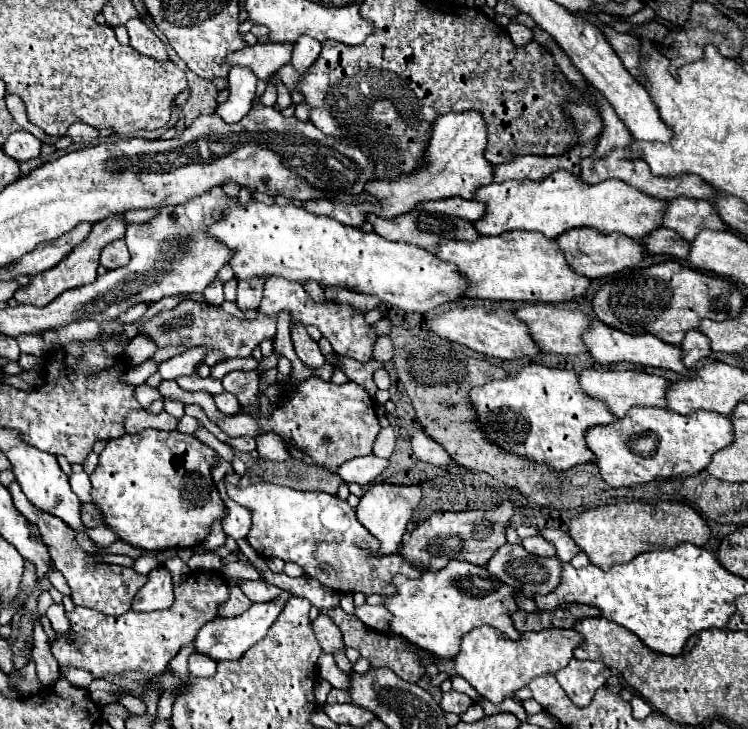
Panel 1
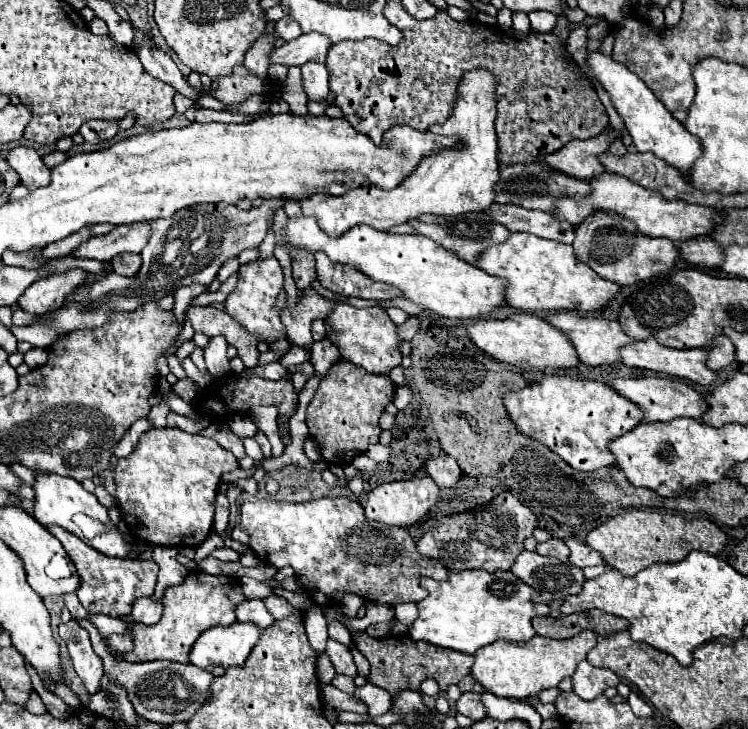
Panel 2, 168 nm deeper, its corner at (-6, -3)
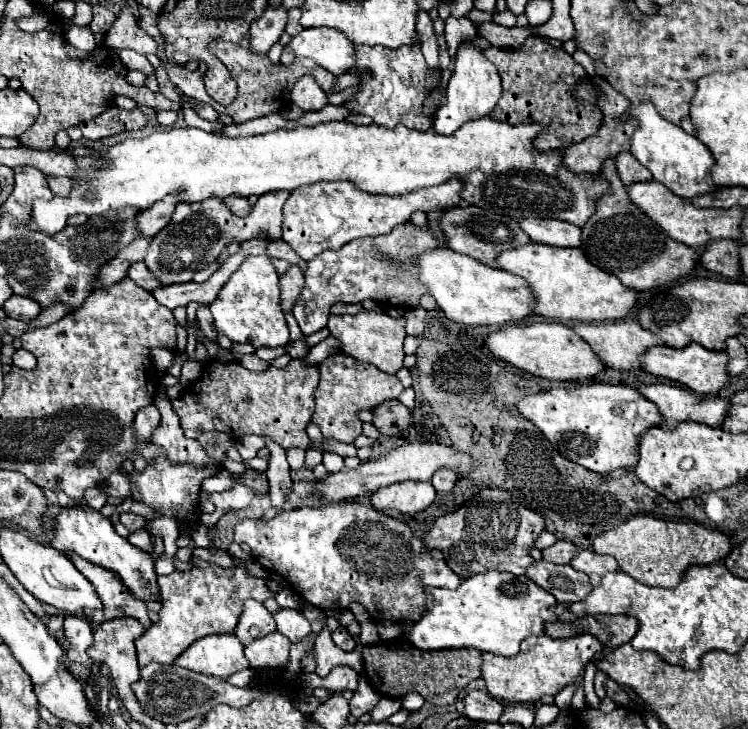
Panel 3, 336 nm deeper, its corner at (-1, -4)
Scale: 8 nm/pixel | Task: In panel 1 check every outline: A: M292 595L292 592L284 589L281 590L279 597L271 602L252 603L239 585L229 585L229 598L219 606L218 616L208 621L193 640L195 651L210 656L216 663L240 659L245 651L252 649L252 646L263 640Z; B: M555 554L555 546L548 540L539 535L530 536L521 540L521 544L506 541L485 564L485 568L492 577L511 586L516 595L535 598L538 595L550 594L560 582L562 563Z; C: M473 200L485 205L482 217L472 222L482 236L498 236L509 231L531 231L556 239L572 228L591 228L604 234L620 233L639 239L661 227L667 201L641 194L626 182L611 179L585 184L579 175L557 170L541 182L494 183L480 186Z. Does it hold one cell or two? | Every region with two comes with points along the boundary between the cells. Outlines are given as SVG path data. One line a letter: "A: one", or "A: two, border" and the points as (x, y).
A: two, border (253, 603), (237, 615), (218, 616)
B: two, border (520, 544), (535, 555), (546, 557), (554, 555)
C: one

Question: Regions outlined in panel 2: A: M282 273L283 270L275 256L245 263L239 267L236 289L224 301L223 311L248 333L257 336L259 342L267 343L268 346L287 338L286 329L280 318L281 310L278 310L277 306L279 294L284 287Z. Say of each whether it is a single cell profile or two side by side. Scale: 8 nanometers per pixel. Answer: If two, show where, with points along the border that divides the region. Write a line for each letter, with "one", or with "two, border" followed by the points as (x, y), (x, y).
A: one

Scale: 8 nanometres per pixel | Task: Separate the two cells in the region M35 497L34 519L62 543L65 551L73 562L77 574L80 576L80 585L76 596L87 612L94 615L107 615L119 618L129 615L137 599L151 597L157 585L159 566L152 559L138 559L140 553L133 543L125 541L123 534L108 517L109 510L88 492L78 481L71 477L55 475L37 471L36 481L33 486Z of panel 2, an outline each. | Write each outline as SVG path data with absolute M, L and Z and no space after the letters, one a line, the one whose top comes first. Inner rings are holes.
M40 470L37 471L33 489L36 493L34 519L43 527L61 527L108 557L138 559L138 549L133 543L125 541L118 527L110 521L108 508L101 505L94 494L88 492L78 481Z
M51 526L47 530L62 543L80 576L81 582L75 592L80 604L87 612L113 618L123 617L129 615L137 599L151 597L154 594L159 566L152 559L145 561L144 559L108 557L95 551L82 539L61 527Z

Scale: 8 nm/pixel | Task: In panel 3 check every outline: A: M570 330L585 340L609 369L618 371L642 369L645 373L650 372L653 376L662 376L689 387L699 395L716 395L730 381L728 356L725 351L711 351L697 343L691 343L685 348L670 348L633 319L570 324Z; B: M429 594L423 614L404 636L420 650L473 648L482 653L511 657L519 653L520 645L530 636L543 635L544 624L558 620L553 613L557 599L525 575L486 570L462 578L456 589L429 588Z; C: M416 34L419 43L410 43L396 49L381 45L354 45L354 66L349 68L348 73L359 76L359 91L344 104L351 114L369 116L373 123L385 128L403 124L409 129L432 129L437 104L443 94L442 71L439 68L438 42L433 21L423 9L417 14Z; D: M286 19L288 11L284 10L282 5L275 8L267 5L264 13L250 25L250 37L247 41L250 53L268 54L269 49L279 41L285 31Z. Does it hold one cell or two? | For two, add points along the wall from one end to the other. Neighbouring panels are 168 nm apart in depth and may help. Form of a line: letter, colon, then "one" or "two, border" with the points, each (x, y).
A: two, border (662, 345), (652, 345), (639, 355), (640, 368)
B: one
C: two, border (419, 42), (420, 51), (426, 63), (431, 68), (438, 67)
D: one

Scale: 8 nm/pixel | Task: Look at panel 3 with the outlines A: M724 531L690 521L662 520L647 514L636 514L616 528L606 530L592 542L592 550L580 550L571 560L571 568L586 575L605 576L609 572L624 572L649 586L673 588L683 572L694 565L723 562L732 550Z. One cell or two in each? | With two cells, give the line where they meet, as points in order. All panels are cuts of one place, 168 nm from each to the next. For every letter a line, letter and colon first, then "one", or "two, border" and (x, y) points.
A: two, border (592, 550), (597, 553), (610, 555), (616, 561), (619, 570)

